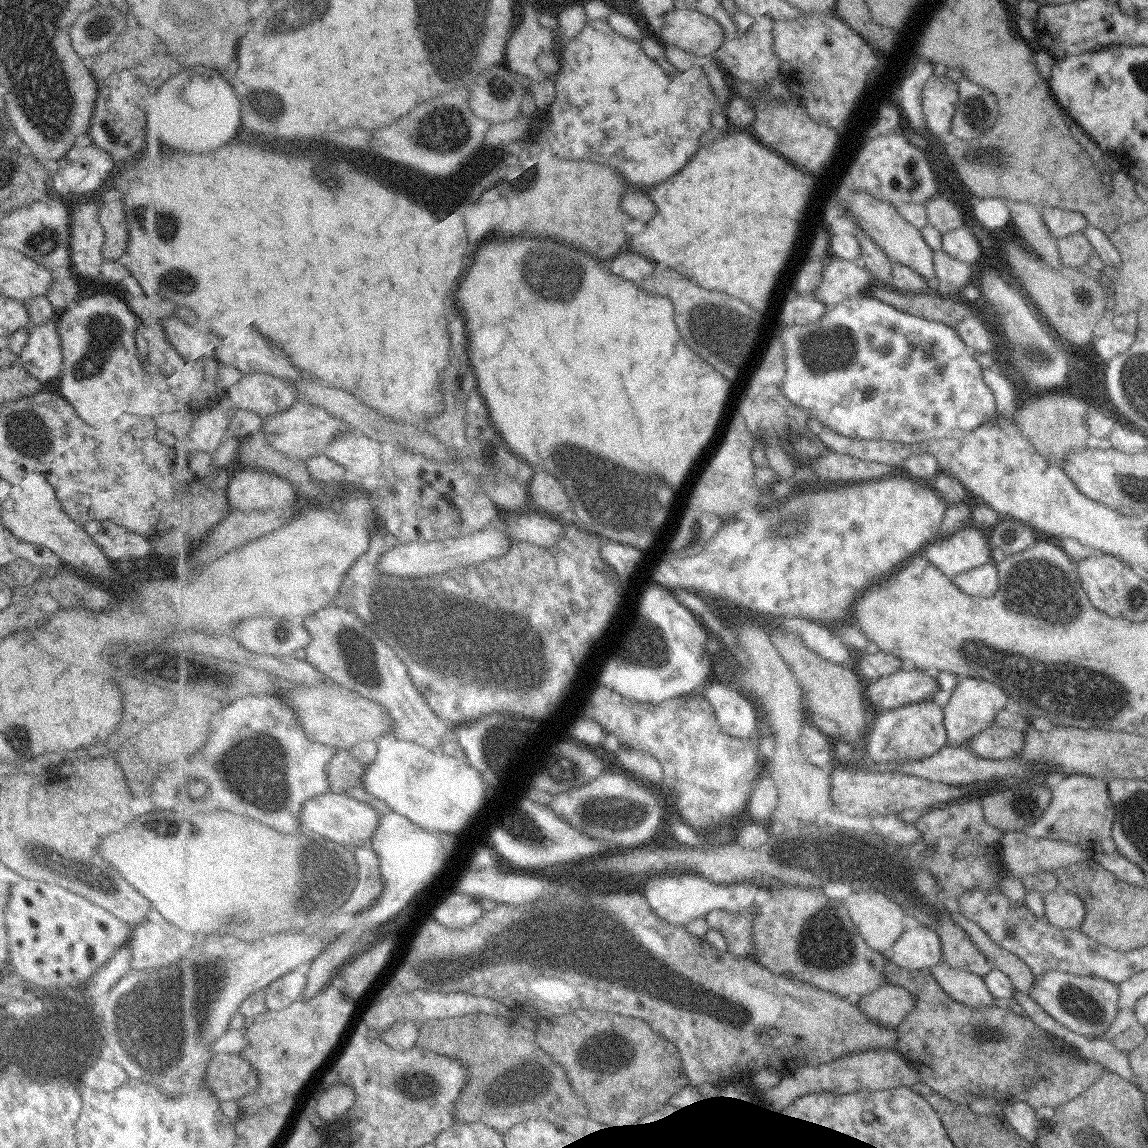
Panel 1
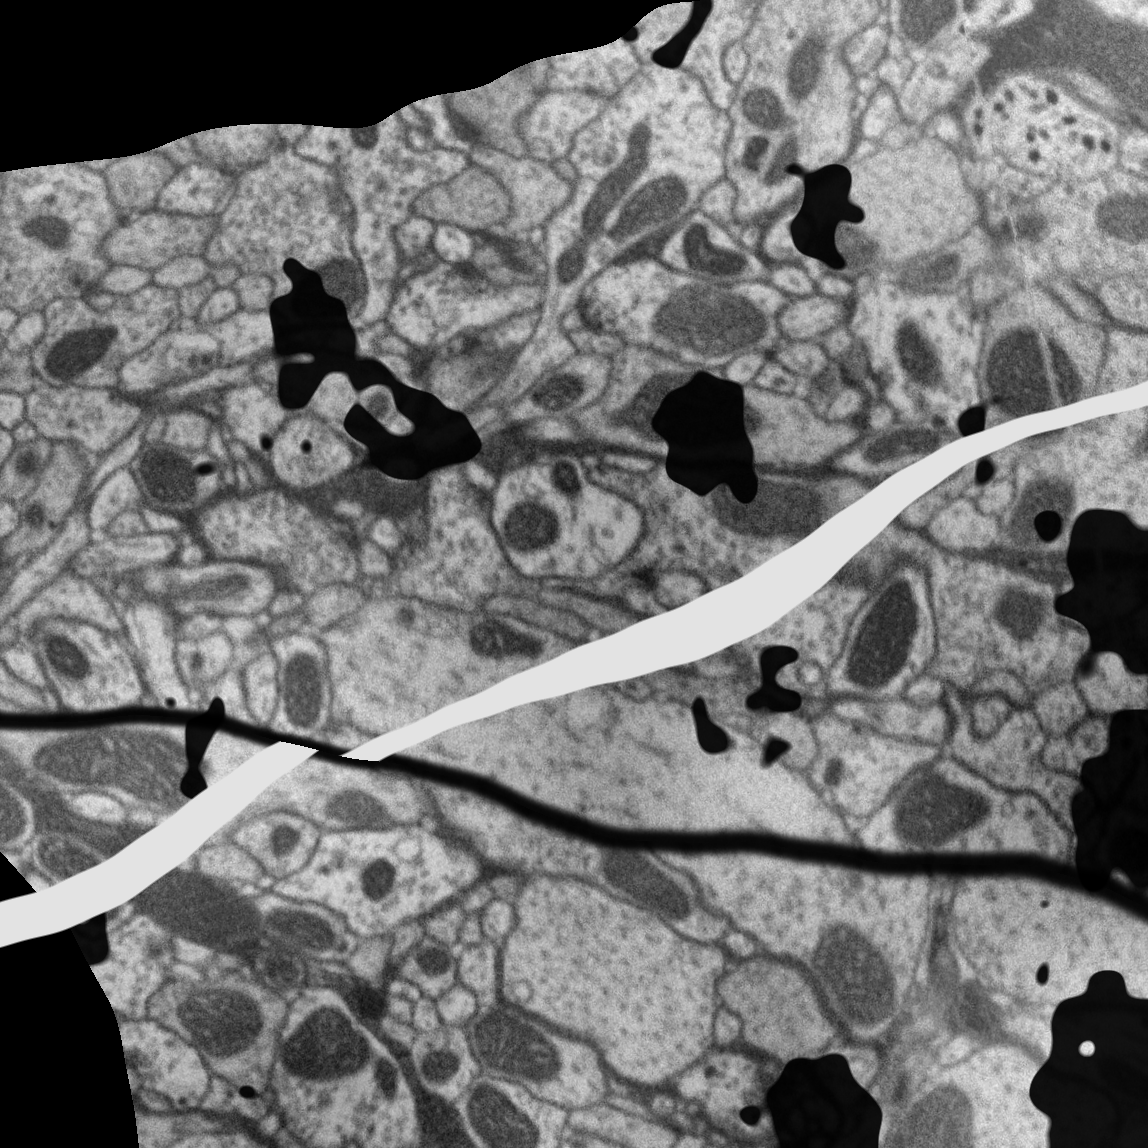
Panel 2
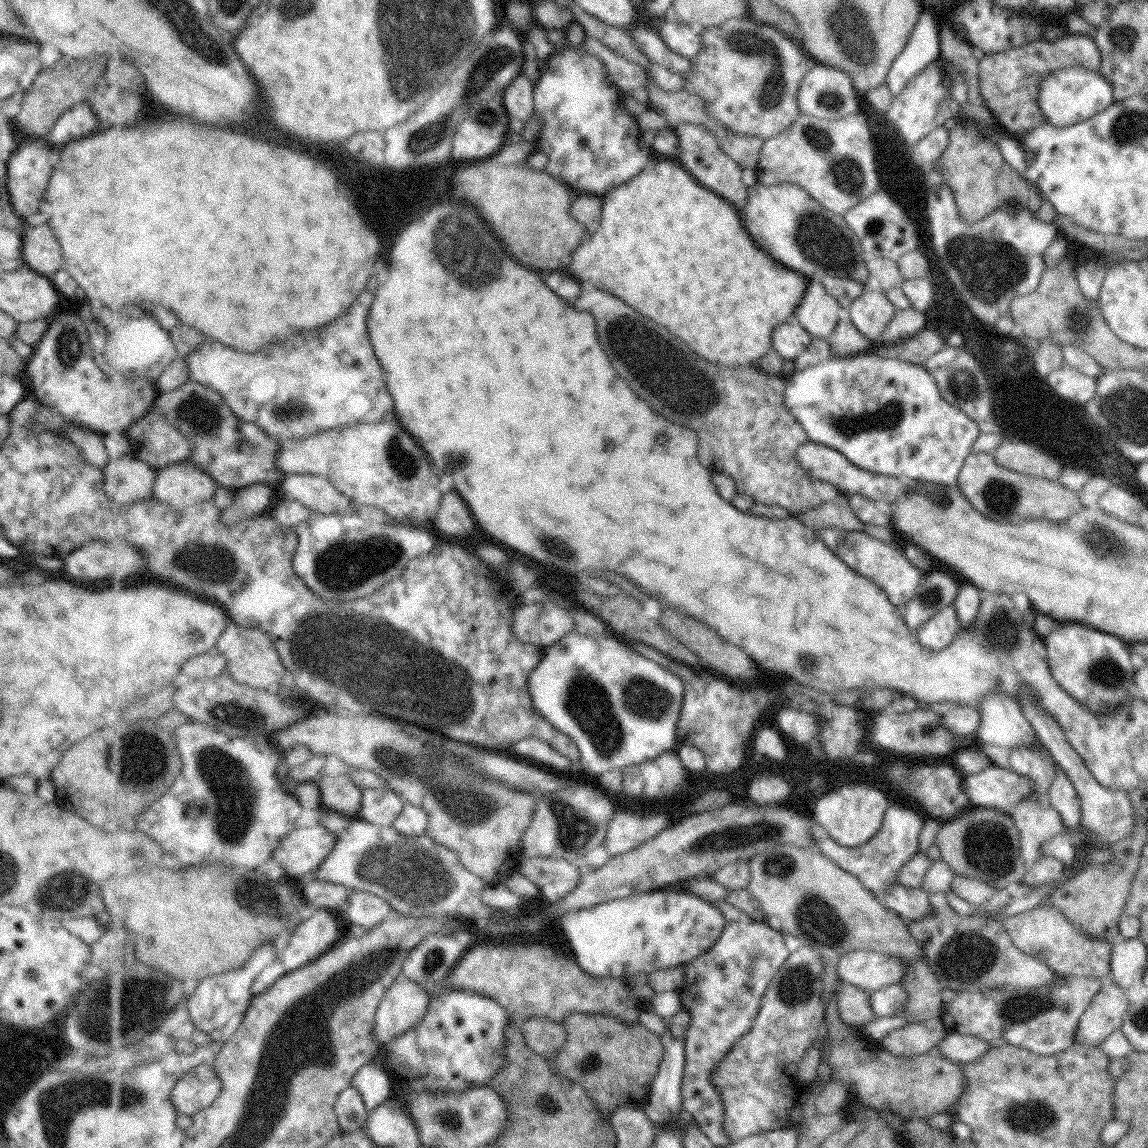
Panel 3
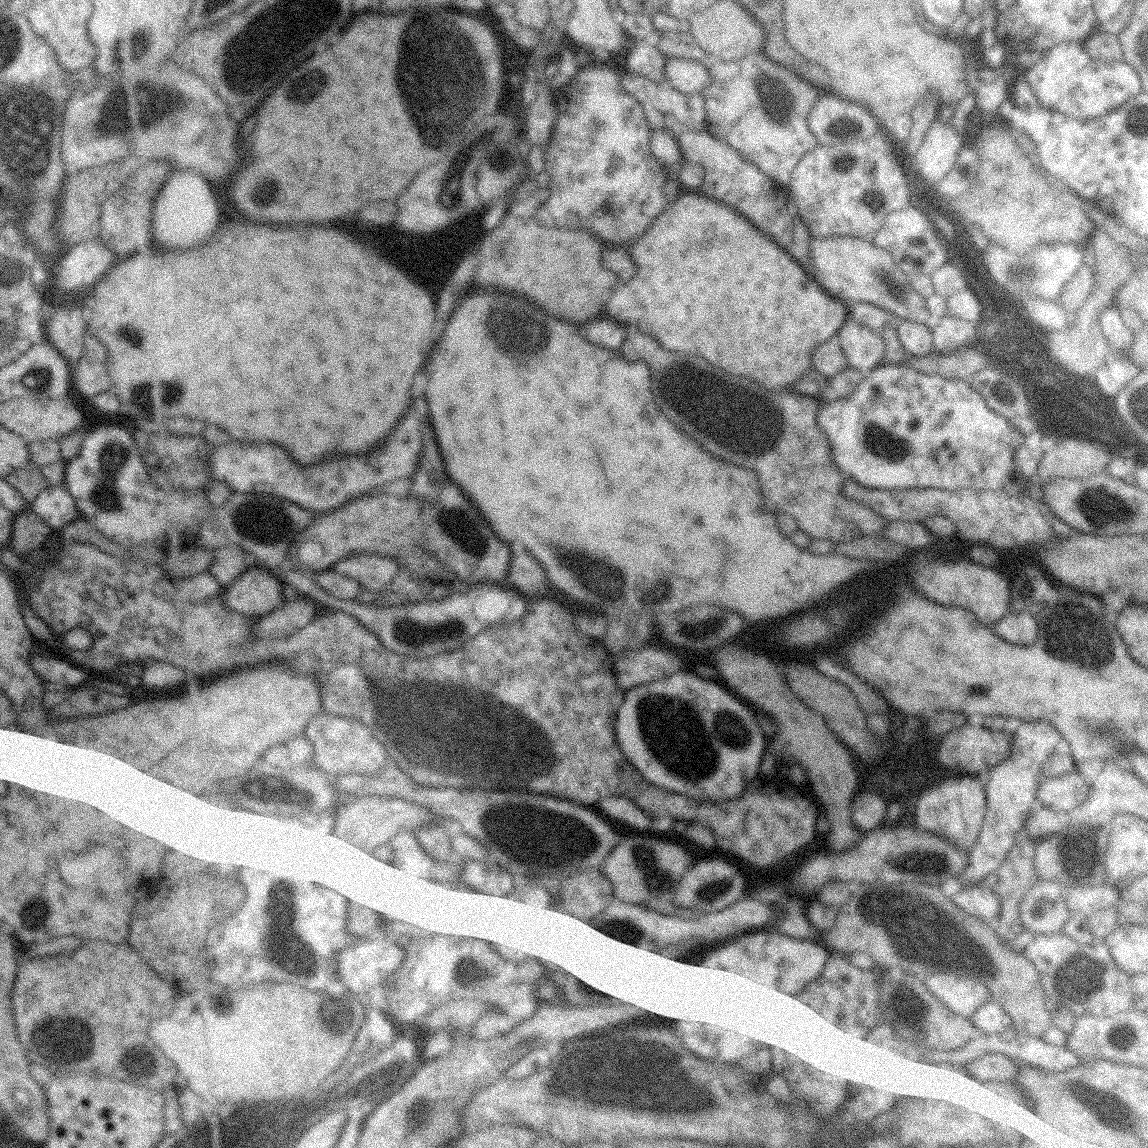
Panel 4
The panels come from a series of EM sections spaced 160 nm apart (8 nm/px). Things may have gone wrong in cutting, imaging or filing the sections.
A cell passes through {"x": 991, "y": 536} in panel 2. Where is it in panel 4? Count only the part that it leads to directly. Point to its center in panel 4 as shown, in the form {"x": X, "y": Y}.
{"x": 345, "y": 746}

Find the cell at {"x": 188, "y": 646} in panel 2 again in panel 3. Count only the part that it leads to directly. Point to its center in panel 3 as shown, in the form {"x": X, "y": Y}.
{"x": 1003, "y": 724}

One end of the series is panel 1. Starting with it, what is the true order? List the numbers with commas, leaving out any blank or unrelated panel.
1, 4, 3, 2

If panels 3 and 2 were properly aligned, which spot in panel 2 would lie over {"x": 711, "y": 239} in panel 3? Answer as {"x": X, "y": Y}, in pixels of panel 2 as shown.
{"x": 607, "y": 1016}

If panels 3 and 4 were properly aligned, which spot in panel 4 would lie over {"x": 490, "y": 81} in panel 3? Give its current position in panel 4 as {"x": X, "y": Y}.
{"x": 518, "y": 131}

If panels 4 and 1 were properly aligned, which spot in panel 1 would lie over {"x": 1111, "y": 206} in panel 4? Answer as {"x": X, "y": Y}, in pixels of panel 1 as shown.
{"x": 1124, "y": 165}

